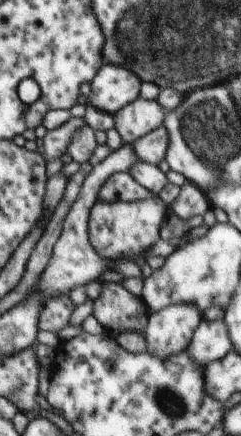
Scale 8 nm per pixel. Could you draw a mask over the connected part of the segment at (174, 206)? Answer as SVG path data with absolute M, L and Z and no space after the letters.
M187 181L180 188L179 196L169 205L169 212L173 212L183 221L200 219L211 207L207 195L193 182Z

